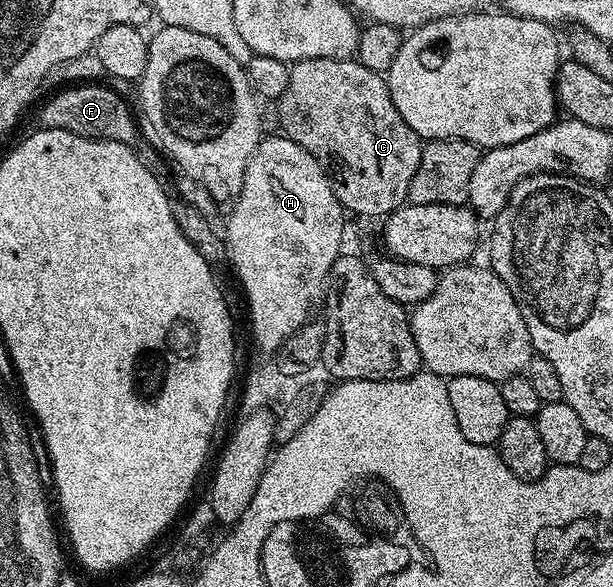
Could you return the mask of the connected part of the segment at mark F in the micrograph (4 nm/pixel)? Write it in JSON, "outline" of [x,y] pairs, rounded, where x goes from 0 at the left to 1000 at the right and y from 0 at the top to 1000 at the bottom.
{"outline":[[[111,145],[111,147],[106,147],[106,148],[103,150],[106,155],[98,155],[98,157],[95,157],[93,162],[88,164],[86,169],[82,170],[80,175],[75,177],[72,184],[67,186],[67,189],[65,189],[65,210],[64,210],[64,215],[65,215],[67,218],[80,216],[82,220],[108,220],[109,223],[113,223],[114,227],[121,227],[121,228],[126,230],[127,233],[140,233],[142,237],[171,237],[173,240],[192,240],[192,242],[197,244],[199,247],[206,247],[212,256],[215,256],[217,261],[220,261],[220,264],[225,267],[225,274],[232,274],[232,281],[238,281],[238,288],[245,288],[245,295],[246,295],[248,300],[251,300],[253,305],[258,308],[258,315],[264,315],[269,322],[281,322],[281,320],[285,320],[285,319],[289,317],[289,300],[284,296],[284,291],[282,291],[281,284],[276,283],[276,273],[274,273],[272,269],[264,267],[263,259],[258,256],[258,252],[256,252],[256,249],[254,249],[254,245],[253,245],[253,242],[250,242],[250,239],[248,239],[246,235],[243,235],[243,232],[241,232],[240,228],[237,228],[237,225],[232,221],[230,211],[225,208],[223,198],[219,194],[219,189],[217,189],[217,196],[219,196],[219,198],[215,198],[215,189],[214,189],[212,184],[209,184],[209,175],[207,175],[207,172],[202,170],[201,165],[196,164],[192,157],[189,157],[189,155],[181,155],[181,152],[176,150],[176,148],[163,148],[163,147],[170,147],[170,145]]]}

